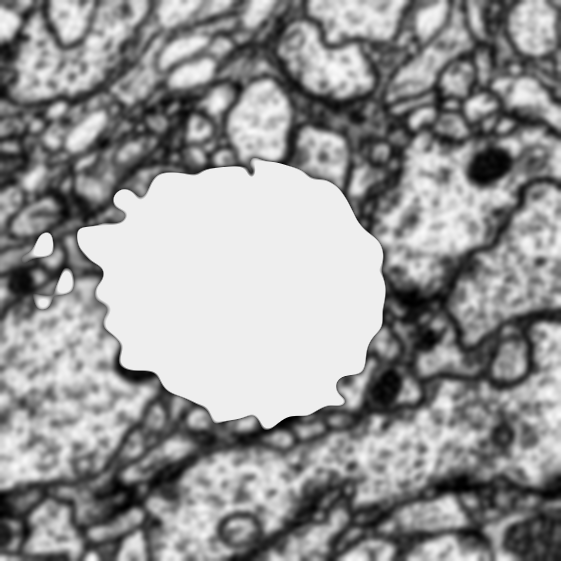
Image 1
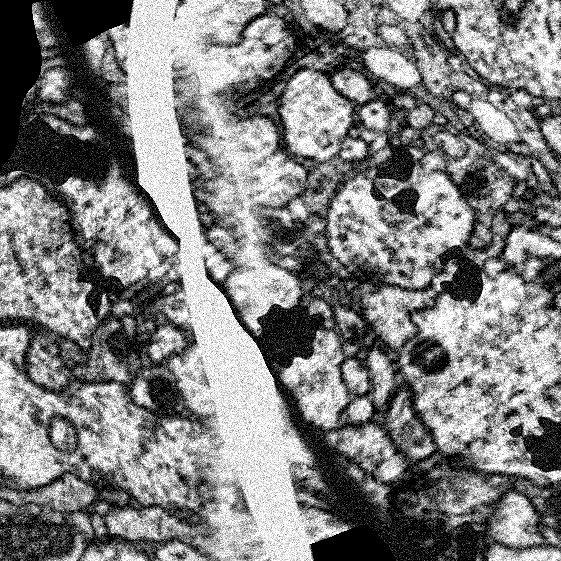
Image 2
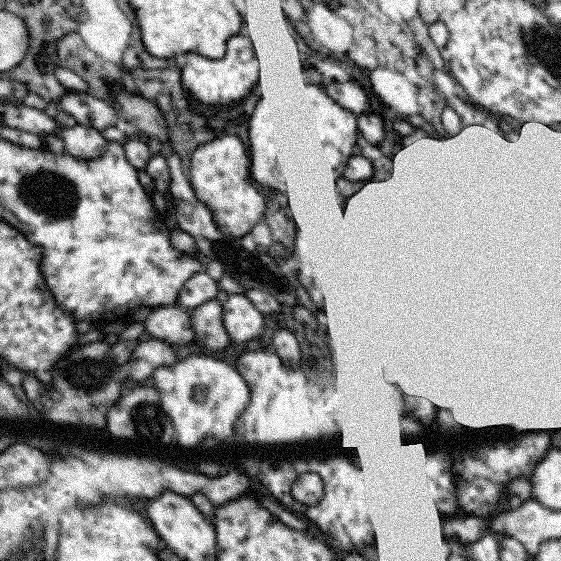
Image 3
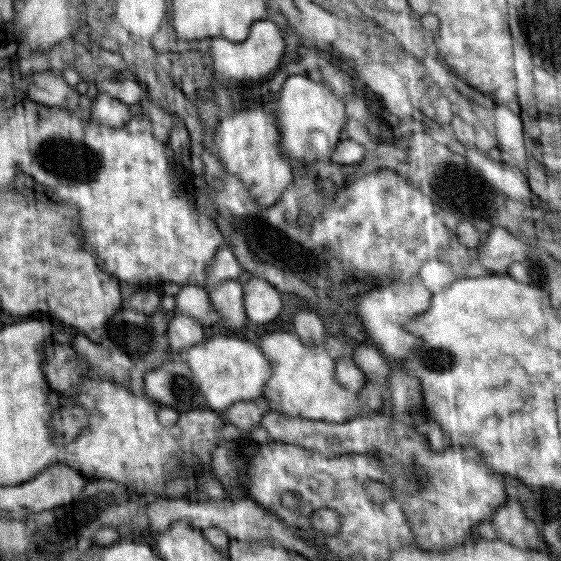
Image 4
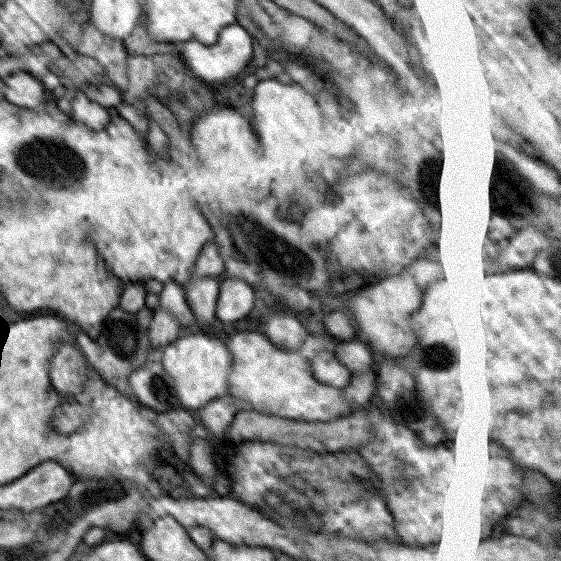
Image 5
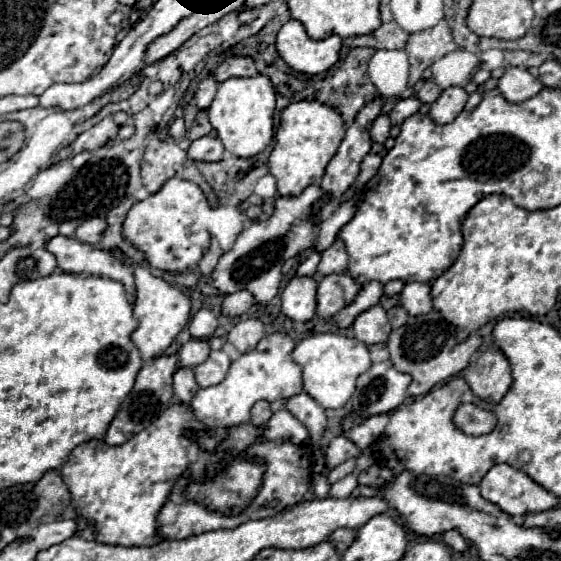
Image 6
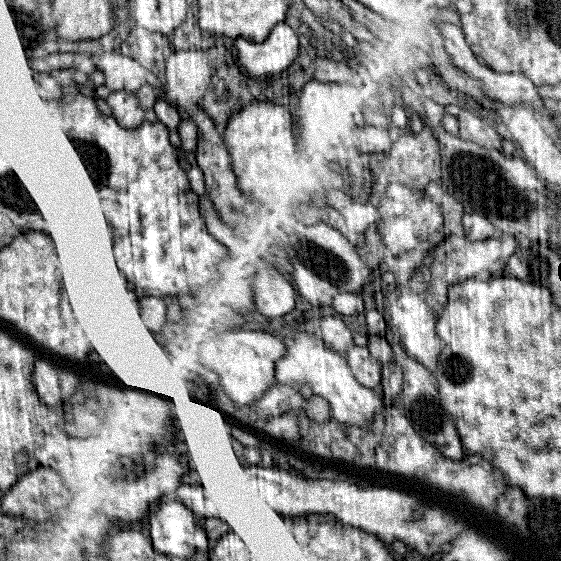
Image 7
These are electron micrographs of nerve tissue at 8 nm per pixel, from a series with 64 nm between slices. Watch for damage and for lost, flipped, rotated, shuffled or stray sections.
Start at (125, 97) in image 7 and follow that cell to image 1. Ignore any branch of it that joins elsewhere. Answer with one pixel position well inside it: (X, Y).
(451, 124)

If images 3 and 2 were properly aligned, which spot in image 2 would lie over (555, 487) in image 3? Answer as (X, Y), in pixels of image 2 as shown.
(518, 525)

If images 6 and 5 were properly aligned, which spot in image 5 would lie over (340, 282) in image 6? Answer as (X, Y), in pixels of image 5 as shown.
(199, 281)

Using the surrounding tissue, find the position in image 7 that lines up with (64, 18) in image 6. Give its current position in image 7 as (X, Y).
(514, 7)

